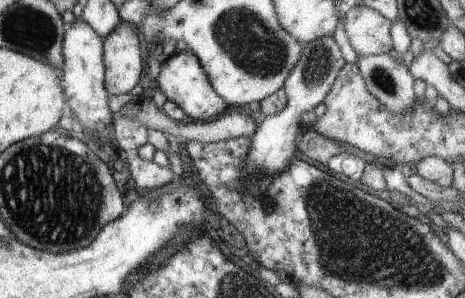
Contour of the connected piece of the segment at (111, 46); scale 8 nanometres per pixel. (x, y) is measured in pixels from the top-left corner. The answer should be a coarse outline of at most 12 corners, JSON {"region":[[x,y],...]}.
{"region":[[121,21],[104,38],[104,88],[125,94],[144,69],[140,34]]}

